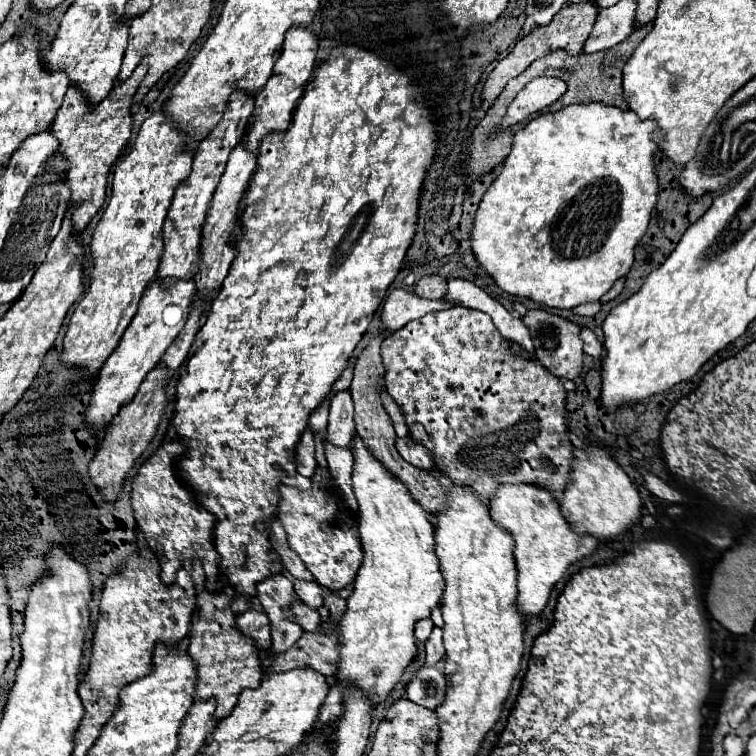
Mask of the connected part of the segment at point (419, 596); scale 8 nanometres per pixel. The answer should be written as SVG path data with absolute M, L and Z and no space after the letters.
M358 437L352 453L352 481L360 505L358 529L364 559L338 625L336 685L330 687L316 723L306 733L306 737L326 737L330 743L336 741L336 725L344 715L344 687L352 685L366 691L370 705L378 707L416 657L416 621L430 617L432 607L440 605L444 593L444 579L434 555L434 527L428 523L426 513L414 503L406 487L366 451Z

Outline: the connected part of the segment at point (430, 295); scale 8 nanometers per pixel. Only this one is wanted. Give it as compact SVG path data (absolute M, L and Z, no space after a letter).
M426 275L418 281L414 291L416 295L426 297L426 299L442 299L442 295L446 293L446 279L438 275Z

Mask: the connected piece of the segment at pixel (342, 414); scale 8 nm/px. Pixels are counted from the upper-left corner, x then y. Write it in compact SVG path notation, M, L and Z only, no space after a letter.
M338 391L330 403L326 441L336 447L348 447L354 435L354 405L348 391Z

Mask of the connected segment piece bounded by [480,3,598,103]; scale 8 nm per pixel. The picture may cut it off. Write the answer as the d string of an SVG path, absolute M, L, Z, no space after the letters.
M578 3L578 7L570 7L566 5L556 17L554 17L554 23L550 23L550 27L540 27L540 29L534 29L530 35L526 35L524 39L520 39L514 49L494 67L494 71L488 75L486 83L484 83L484 89L482 89L482 101L488 101L492 103L500 93L502 89L506 87L506 83L512 79L512 77L518 77L522 71L526 71L538 57L544 57L548 55L550 51L556 51L556 49L564 49L568 55L580 55L592 27L594 27L594 21L596 21L596 15L598 15L598 7L594 7L594 3Z

